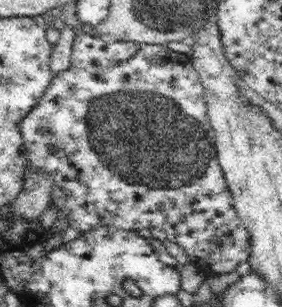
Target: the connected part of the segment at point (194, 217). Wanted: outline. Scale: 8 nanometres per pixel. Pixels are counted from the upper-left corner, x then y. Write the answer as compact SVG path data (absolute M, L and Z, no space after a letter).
M77 30L72 42L68 68L63 72L51 72L48 86L44 88L40 100L31 110L31 113L23 120L22 129L31 164L43 166L53 174L55 185L52 204L61 208L58 215L69 217L71 226L78 228L80 232L88 232L94 226L101 224L102 221L135 231L141 228L157 227L163 229L172 243L184 248L191 264L212 275L236 272L239 263L248 260L251 256L253 252L251 234L243 220L240 220L239 212L235 207L235 200L218 160L215 132L207 117L204 89L194 69L192 59L184 52L175 52L168 49L167 45L163 43L106 42L98 36L91 36L83 33L82 30Z

